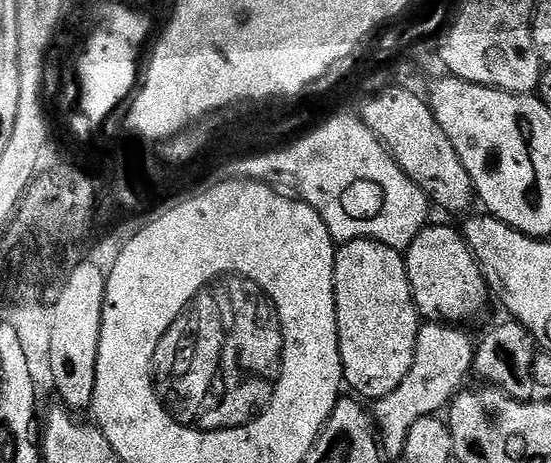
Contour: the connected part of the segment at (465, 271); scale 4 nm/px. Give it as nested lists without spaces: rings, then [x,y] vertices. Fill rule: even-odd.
[[[426,225],[419,232],[416,240],[404,251],[405,267],[411,284],[413,302],[417,305],[417,313],[422,319],[442,324],[466,324],[472,318],[477,318],[485,310],[485,305],[491,299],[491,291],[481,271],[481,266],[475,260],[471,248],[465,243],[465,235],[460,229],[453,226]]]

